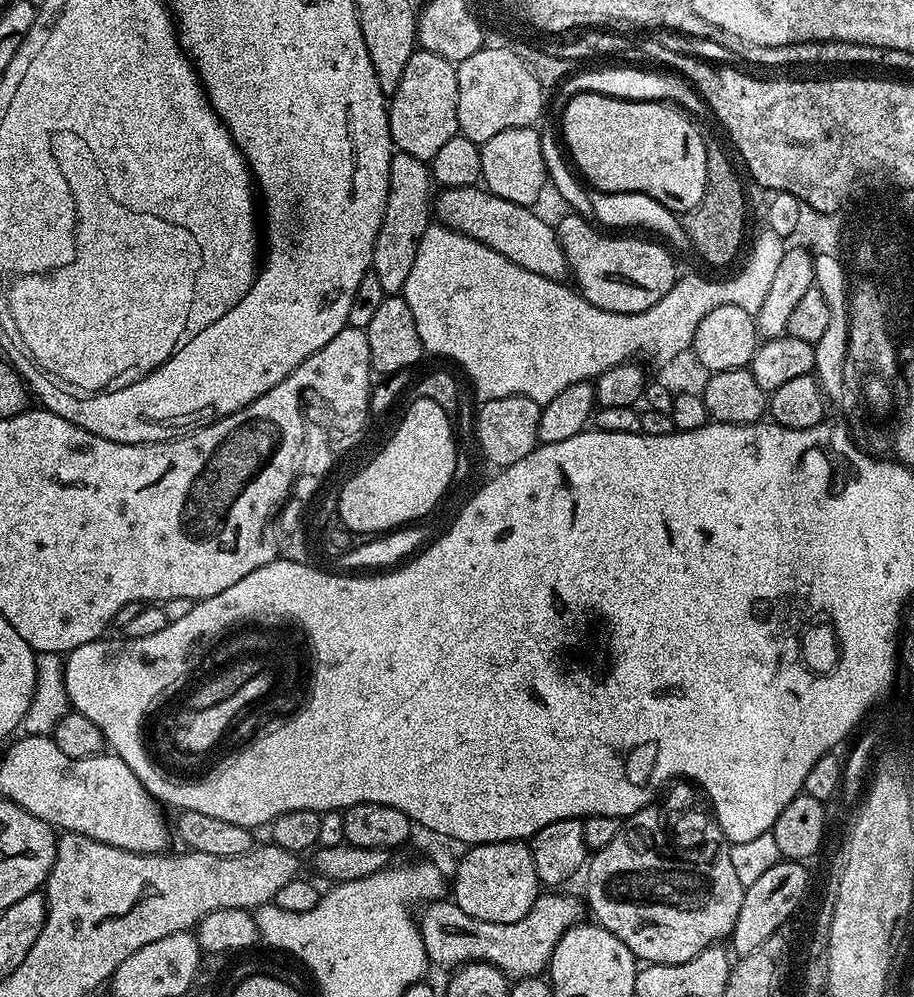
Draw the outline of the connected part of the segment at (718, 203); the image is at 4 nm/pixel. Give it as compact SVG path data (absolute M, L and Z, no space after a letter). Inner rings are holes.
M705 139L706 146L706 190L702 202L689 212L683 213L684 229L692 243L691 251L697 252L708 264L728 264L740 252L744 240L744 188L724 153L724 148L716 140Z

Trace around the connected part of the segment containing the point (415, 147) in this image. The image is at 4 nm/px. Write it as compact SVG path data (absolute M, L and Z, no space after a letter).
M423 50L413 52L410 62L406 62L406 70L402 70L402 82L398 82L398 90L394 90L387 105L390 138L395 151L431 162L440 147L460 130L456 64L438 54Z

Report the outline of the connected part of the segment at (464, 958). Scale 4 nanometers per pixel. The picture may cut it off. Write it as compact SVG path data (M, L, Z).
M545 891L537 896L534 906L530 906L530 910L526 910L518 922L505 924L470 918L466 910L448 898L425 903L419 909L418 923L429 961L433 965L441 964L447 970L455 970L462 964L473 962L489 964L513 981L540 976L552 960L554 946L558 946L562 934L581 923L586 916L586 904L581 897L579 900L576 896L563 896L560 892L563 891Z

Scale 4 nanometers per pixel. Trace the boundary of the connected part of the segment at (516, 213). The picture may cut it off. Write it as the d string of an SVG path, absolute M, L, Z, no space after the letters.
M480 186L445 188L439 194L441 196L437 195L434 200L434 216L447 228L482 242L490 250L498 250L502 258L510 258L514 266L522 266L522 270L530 270L530 274L542 274L542 278L558 281L569 275L566 254L555 227L532 212L536 210L523 204L506 202Z

